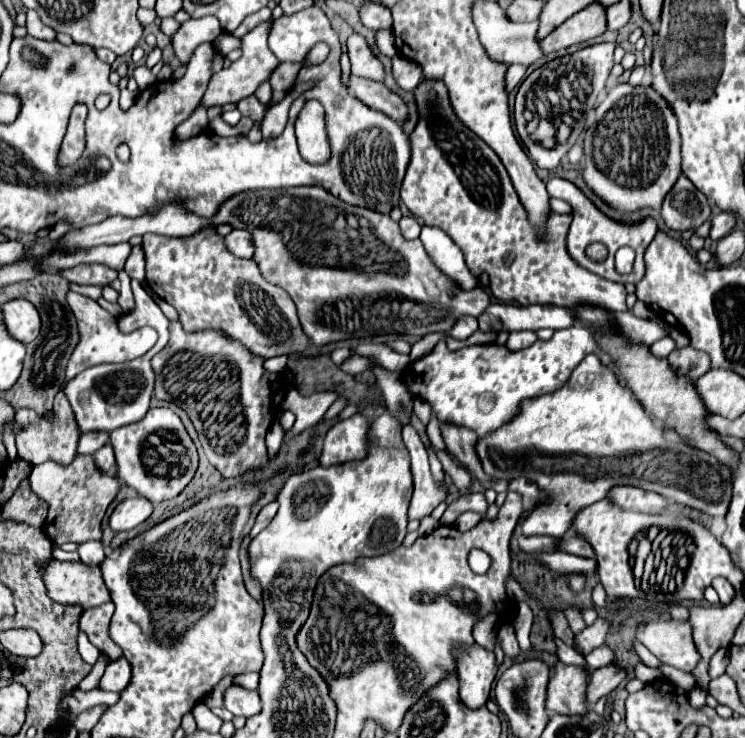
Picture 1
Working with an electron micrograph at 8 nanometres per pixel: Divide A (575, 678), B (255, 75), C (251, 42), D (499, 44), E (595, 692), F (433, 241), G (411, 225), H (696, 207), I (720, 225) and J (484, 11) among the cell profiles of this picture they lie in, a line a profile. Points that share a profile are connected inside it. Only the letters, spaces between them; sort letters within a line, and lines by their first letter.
A
B C
D J
E
F
G
H
I

